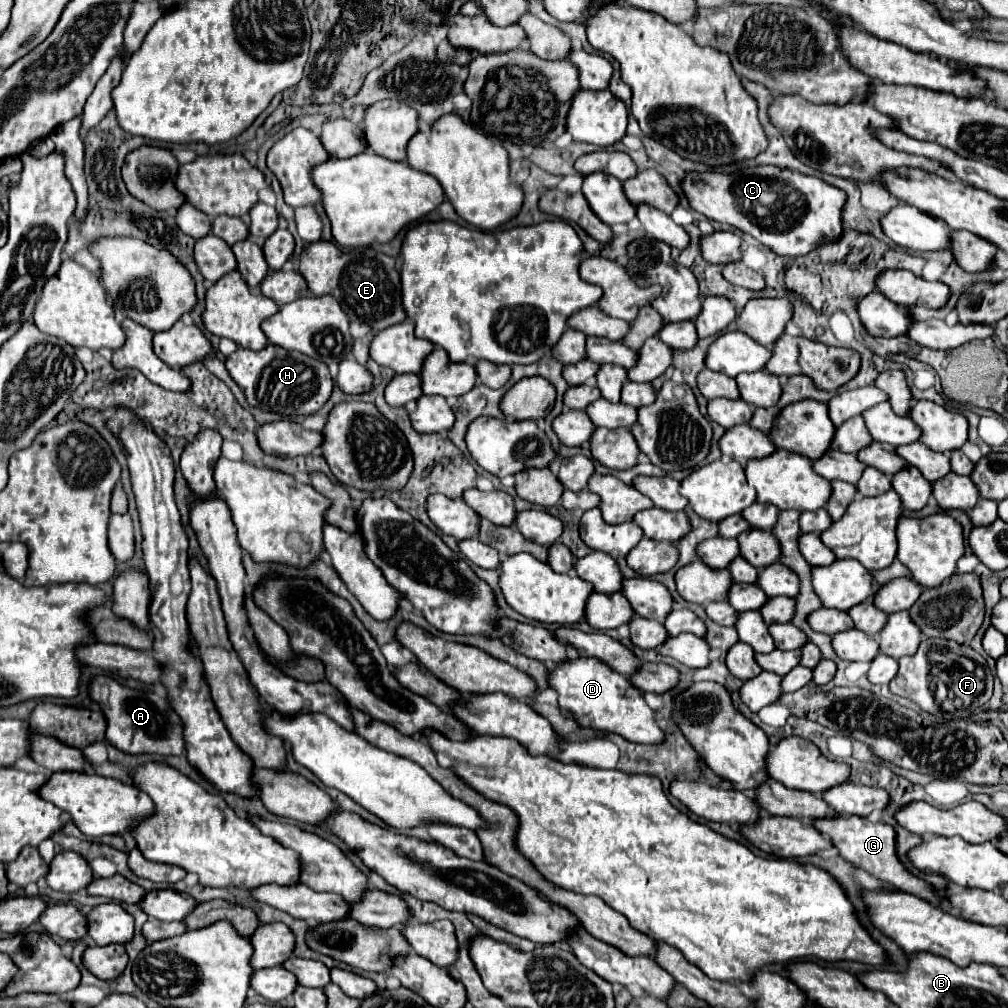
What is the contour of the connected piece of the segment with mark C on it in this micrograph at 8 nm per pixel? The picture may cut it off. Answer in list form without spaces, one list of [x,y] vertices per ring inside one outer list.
[[[742,166],[740,170],[736,170],[734,174],[726,174],[726,172],[688,172],[684,176],[684,180],[680,182],[690,206],[704,214],[708,220],[714,220],[714,222],[724,222],[724,224],[730,224],[750,236],[754,236],[756,240],[760,240],[764,246],[770,246],[776,254],[780,256],[800,256],[800,254],[808,254],[810,250],[814,250],[822,240],[834,240],[842,234],[842,220],[840,220],[840,212],[842,212],[842,206],[846,202],[846,194],[842,190],[838,190],[836,186],[830,186],[826,184],[824,180],[820,178],[814,178],[814,176],[806,176],[806,174],[800,174],[796,170],[788,170],[788,168],[780,168],[780,166]]]

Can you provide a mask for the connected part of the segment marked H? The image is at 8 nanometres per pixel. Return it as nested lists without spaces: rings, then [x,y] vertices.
[[[268,344],[260,352],[238,348],[226,358],[226,370],[244,390],[246,402],[250,406],[256,406],[264,412],[278,412],[282,416],[308,416],[320,410],[332,392],[332,376],[324,362],[274,344]]]

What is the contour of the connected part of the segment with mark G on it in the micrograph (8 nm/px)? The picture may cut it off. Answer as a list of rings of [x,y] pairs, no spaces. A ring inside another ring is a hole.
[[[860,816],[824,818],[824,822],[816,822],[814,820],[814,826],[816,826],[816,830],[820,830],[824,836],[828,836],[834,842],[834,848],[838,850],[838,854],[846,862],[850,862],[852,866],[866,870],[870,876],[880,878],[882,882],[888,882],[888,884],[896,886],[898,890],[904,890],[904,892],[910,892],[910,894],[916,894],[920,898],[926,898],[926,900],[934,902],[936,894],[934,894],[932,886],[926,884],[924,880],[912,876],[902,866],[902,862],[898,860],[896,850],[894,850],[894,836],[896,836],[896,832],[894,832],[892,826],[882,824],[882,822],[870,822],[868,818],[860,818]]]

